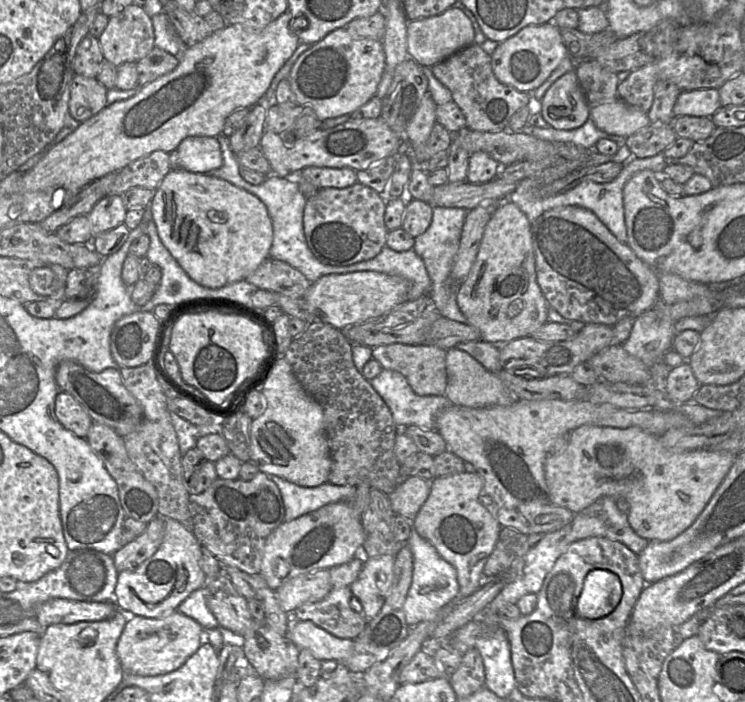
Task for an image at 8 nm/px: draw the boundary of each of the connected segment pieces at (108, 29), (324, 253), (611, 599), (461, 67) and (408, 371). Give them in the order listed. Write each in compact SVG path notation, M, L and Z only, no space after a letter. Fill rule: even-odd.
M131 4L109 17L98 40L104 60L115 66L136 63L155 47L152 19L143 7Z
M358 182L347 188L318 189L307 198L303 213L309 249L321 263L332 266L347 266L375 257L386 244L386 202L374 189Z
M604 569L591 570L584 580L576 613L585 619L597 619L611 613L622 598L619 577Z
M473 43L431 68L434 77L452 94L452 101L463 112L466 128L479 132L501 132L508 129L512 115L528 106L530 94L520 92L498 81L492 71L491 56Z
M394 343L372 347L372 358L377 360L383 369L394 370L403 374L417 395L445 395L448 383L446 350L434 345Z

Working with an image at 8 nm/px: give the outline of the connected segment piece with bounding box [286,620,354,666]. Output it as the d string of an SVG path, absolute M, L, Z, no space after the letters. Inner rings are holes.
M293 621L286 637L300 650L309 650L316 659L335 660L342 666L354 649L354 640L335 637L311 621Z

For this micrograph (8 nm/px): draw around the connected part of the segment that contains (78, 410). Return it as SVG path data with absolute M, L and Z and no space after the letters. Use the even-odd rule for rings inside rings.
M60 391L55 398L55 415L66 429L84 439L93 423L78 401L64 391Z

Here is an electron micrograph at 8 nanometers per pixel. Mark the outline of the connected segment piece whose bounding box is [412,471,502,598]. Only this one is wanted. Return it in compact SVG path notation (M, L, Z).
M463 471L434 478L429 483L429 496L412 520L412 527L434 546L443 559L456 569L459 583L458 596L467 598L483 584L483 568L499 537L502 526L497 519L496 504L486 492L483 479L477 472Z

